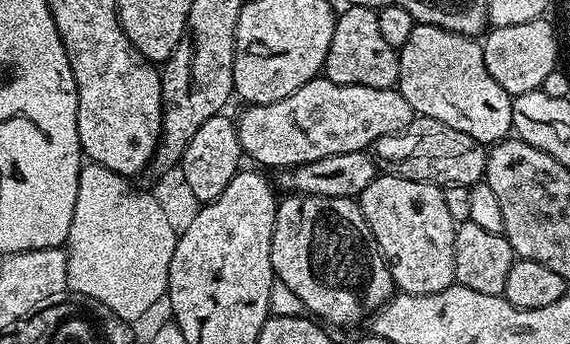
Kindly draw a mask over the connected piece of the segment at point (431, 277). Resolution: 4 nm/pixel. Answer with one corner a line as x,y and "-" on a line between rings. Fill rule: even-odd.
380,172
358,195
358,205
380,251
388,259
392,284
399,293
433,294
456,282
454,236
458,223
446,209
441,187

